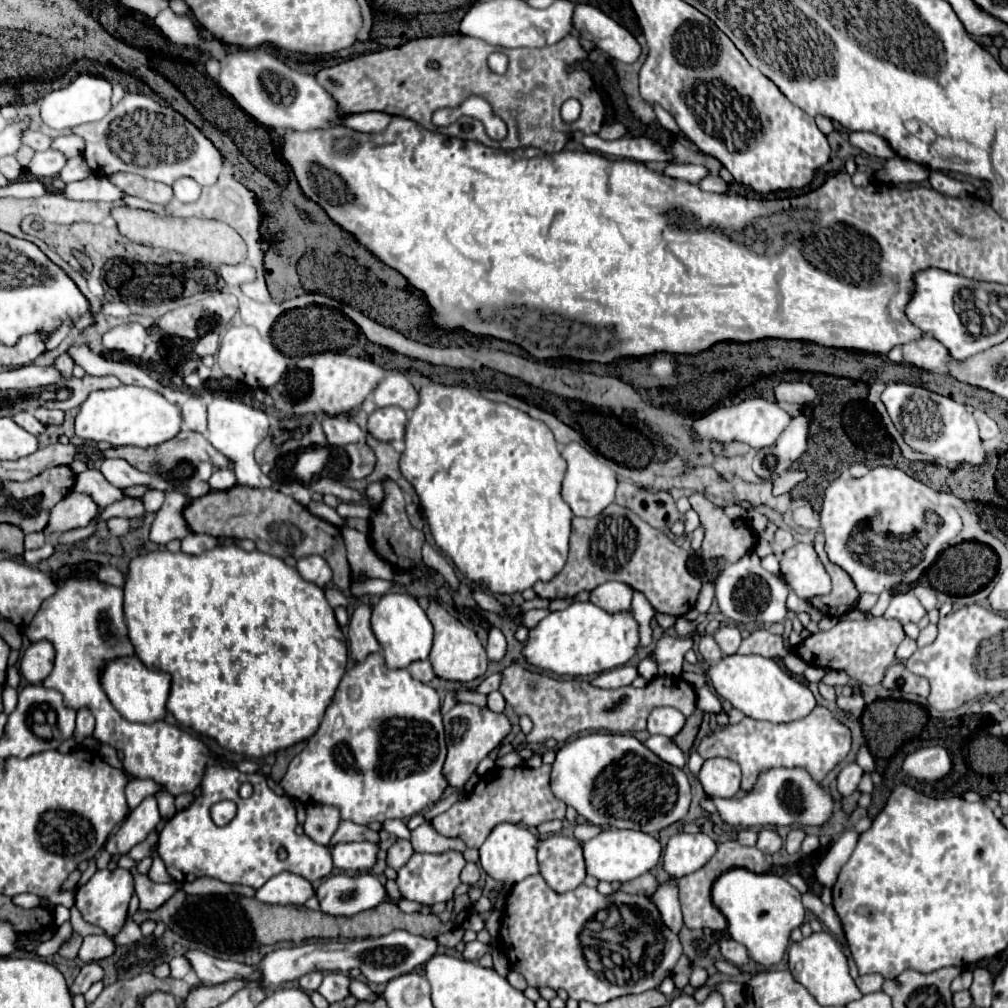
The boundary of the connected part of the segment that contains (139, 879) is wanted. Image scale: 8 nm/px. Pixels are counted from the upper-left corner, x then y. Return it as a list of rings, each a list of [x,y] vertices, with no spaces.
[[[131,867],[131,875],[133,875],[135,893],[141,901],[141,905],[139,905],[141,911],[155,911],[157,907],[161,907],[169,897],[173,897],[182,888],[182,884],[175,881],[162,884],[153,883],[145,875],[141,875],[135,867]]]

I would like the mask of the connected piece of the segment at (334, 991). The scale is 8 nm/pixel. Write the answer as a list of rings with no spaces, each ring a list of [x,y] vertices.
[[[327,973],[321,987],[317,989],[329,1003],[343,1001],[349,995],[349,975],[347,973]]]

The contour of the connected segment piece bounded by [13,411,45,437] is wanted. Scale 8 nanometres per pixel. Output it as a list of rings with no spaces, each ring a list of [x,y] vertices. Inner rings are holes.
[[[21,411],[21,413],[17,413],[15,417],[13,417],[13,421],[17,423],[17,425],[21,425],[25,431],[29,431],[29,433],[33,433],[35,437],[39,437],[43,431],[45,431],[45,425],[41,425],[31,413],[27,413],[27,411]]]

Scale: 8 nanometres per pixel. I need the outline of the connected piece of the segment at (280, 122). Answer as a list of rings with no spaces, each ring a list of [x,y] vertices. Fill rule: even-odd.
[[[263,47],[257,49],[241,49],[235,53],[229,53],[221,61],[221,75],[219,85],[261,125],[269,129],[291,129],[291,131],[311,131],[311,129],[323,129],[331,127],[331,121],[341,121],[345,127],[351,127],[361,133],[381,133],[391,117],[387,113],[359,113],[349,115],[345,119],[335,119],[337,109],[333,97],[315,81],[313,75],[299,73],[295,69],[289,69],[285,63],[281,63],[277,57],[267,53]]]

